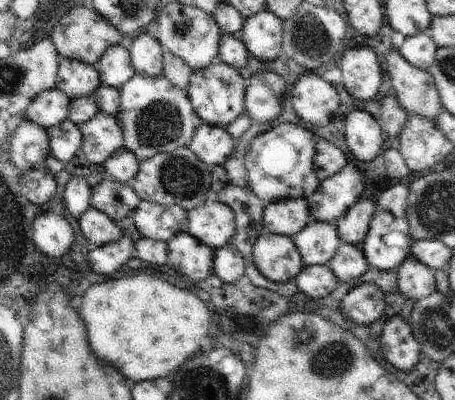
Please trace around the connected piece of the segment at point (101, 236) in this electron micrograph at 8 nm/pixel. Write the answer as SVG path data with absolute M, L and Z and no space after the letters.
M93 207L79 218L79 225L91 246L103 246L121 238L120 222L111 220L107 214Z

